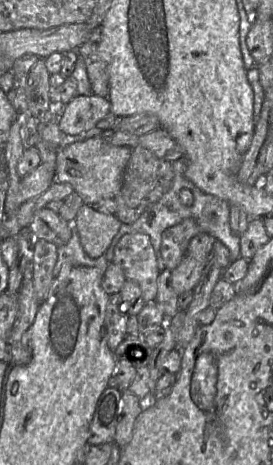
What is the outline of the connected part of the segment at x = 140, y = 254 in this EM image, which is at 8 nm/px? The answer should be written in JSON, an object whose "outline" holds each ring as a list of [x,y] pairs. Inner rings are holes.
{"outline":[[[125,234],[116,244],[111,262],[122,269],[127,280],[140,286],[145,303],[156,302],[158,277],[161,271],[147,234]]]}

